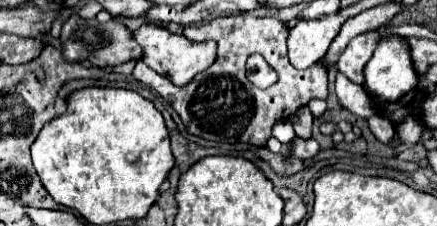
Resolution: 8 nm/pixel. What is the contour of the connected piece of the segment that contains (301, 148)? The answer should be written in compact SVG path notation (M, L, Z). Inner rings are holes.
M299 137L293 139L293 157L297 157L297 159L311 159L319 151L321 151L321 147L315 139L309 139L309 141L303 141Z

